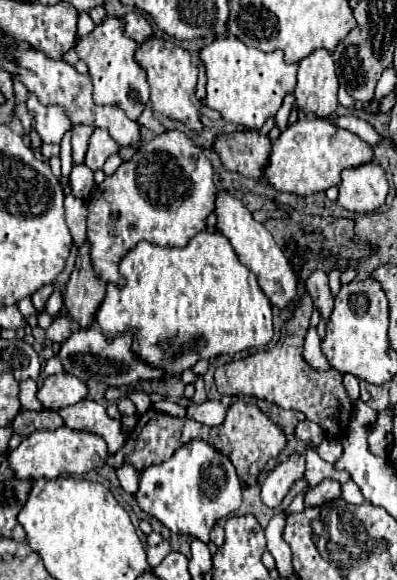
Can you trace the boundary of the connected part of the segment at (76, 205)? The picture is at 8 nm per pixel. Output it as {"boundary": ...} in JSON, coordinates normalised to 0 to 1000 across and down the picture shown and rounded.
{"boundary":[[[159,319],[159,333],[164,333],[164,371],[169,371],[169,391],[184,405],[189,422],[199,426],[214,409],[219,409],[219,357],[209,350],[209,343],[189,343],[189,336],[179,336],[179,322]]]}

